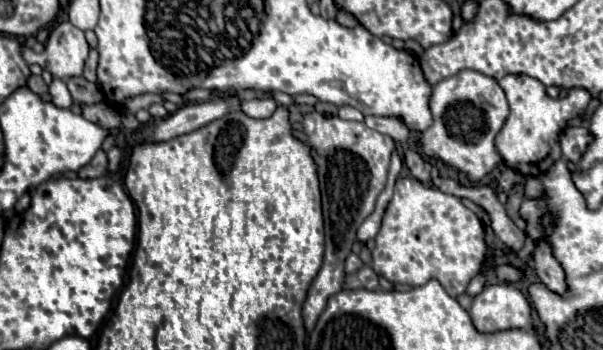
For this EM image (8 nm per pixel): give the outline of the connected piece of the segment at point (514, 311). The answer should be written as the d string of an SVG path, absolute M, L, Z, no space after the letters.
M490 284L474 298L470 316L480 332L526 328L530 326L530 304L514 286Z

